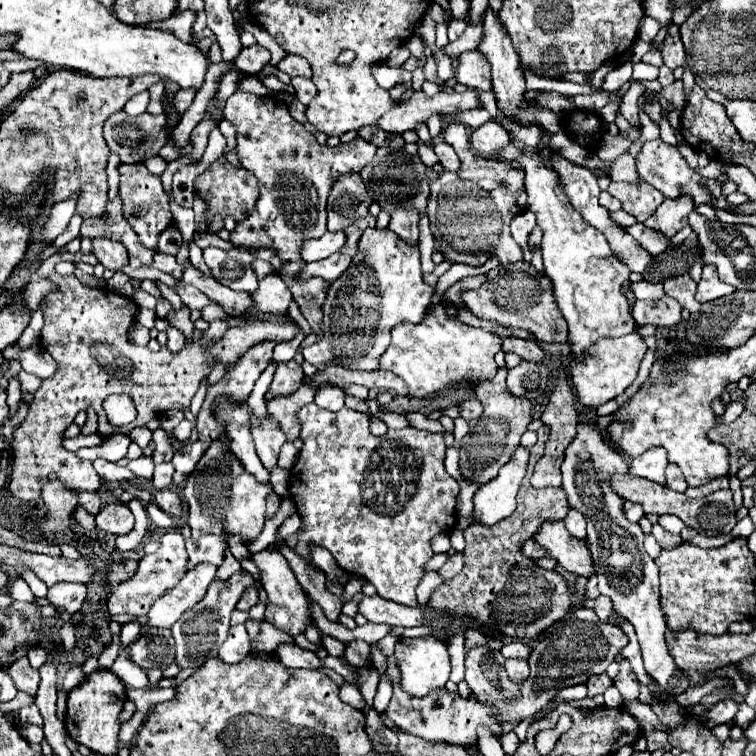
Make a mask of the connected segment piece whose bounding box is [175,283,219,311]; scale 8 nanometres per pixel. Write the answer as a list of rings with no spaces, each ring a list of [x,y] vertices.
[[[177,283],[177,285],[175,285],[175,291],[179,293],[181,301],[183,301],[189,309],[199,309],[199,311],[201,311],[201,309],[207,307],[207,305],[219,305],[219,303],[211,301],[207,295],[199,293],[195,287],[185,285],[185,283]]]

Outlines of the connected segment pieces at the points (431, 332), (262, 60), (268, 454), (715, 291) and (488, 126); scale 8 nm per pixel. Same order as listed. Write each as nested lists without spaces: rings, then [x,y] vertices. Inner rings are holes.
[[[443,303],[429,307],[423,323],[399,323],[399,327],[391,329],[391,335],[391,345],[379,357],[379,365],[383,371],[399,375],[407,383],[409,395],[415,399],[439,395],[453,383],[467,381],[471,385],[479,385],[493,379],[497,373],[495,355],[501,351],[501,337],[449,317]]]
[[[261,45],[245,47],[239,53],[239,59],[235,59],[235,67],[245,73],[259,73],[269,63],[269,51]]]
[[[251,415],[251,435],[257,447],[257,455],[261,459],[261,463],[269,469],[277,463],[277,455],[283,443],[287,443],[287,437],[283,435],[283,429],[279,427],[279,423],[275,423],[275,419],[271,419],[269,415],[265,415],[263,419]]]
[[[703,265],[703,275],[701,275],[701,281],[697,283],[697,301],[699,303],[725,297],[733,291],[735,291],[735,287],[729,287],[727,283],[717,279],[717,271],[713,265]]]
[[[487,121],[471,133],[471,147],[481,157],[491,157],[497,149],[503,149],[509,141],[511,139],[507,131],[495,121]]]

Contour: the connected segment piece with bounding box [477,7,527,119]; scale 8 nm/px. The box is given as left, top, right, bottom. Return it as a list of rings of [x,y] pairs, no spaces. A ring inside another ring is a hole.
[[[491,7],[485,9],[485,15],[483,15],[483,39],[477,47],[477,51],[491,63],[491,79],[493,79],[493,91],[495,91],[495,99],[497,99],[497,105],[503,109],[503,113],[513,119],[513,111],[521,105],[525,105],[523,101],[523,93],[525,93],[525,77],[523,77],[523,71],[519,69],[521,63],[519,63],[519,57],[511,45],[511,37],[507,33],[507,29],[503,27],[503,23],[497,19],[495,11]]]

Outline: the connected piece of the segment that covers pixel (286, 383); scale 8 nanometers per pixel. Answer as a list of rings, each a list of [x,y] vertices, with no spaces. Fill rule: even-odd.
[[[289,361],[289,363],[281,363],[275,371],[275,377],[269,385],[269,391],[267,391],[267,399],[273,399],[277,395],[289,395],[293,393],[299,383],[303,379],[303,369],[301,365],[297,365],[295,361]]]

